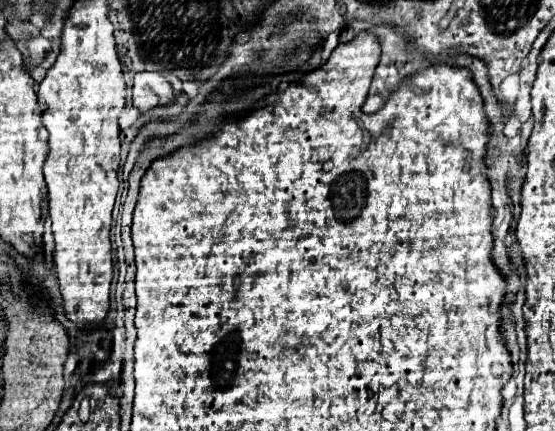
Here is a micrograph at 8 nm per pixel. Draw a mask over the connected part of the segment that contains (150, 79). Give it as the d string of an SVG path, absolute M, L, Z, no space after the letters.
M137 73L133 83L133 107L141 113L151 111L159 105L173 103L175 91L161 73Z

